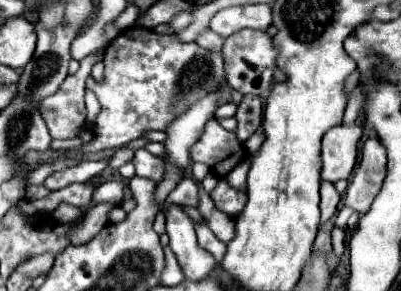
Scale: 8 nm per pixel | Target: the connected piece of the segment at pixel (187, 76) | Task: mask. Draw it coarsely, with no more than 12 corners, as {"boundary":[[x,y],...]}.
{"boundary":[[131,27],[105,49],[95,139],[119,149],[225,85],[221,51]]}

